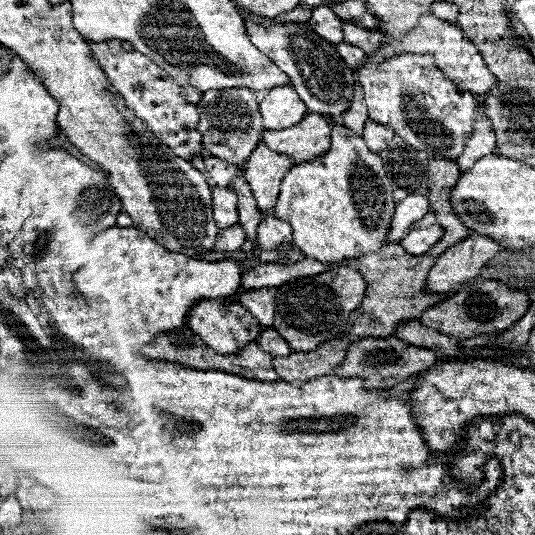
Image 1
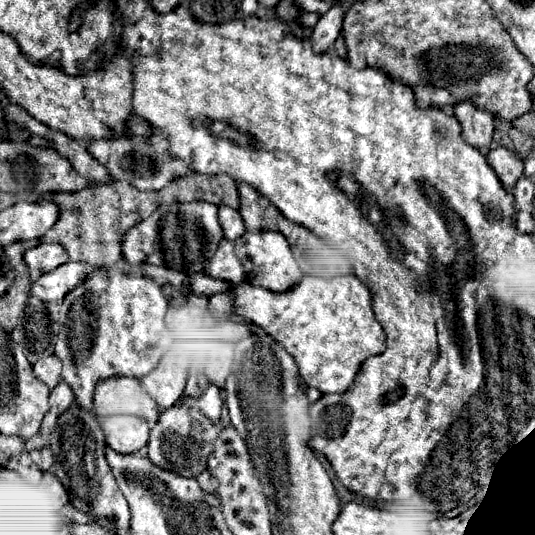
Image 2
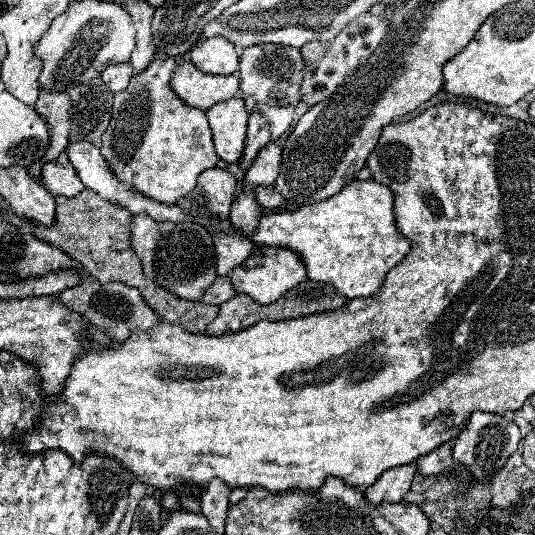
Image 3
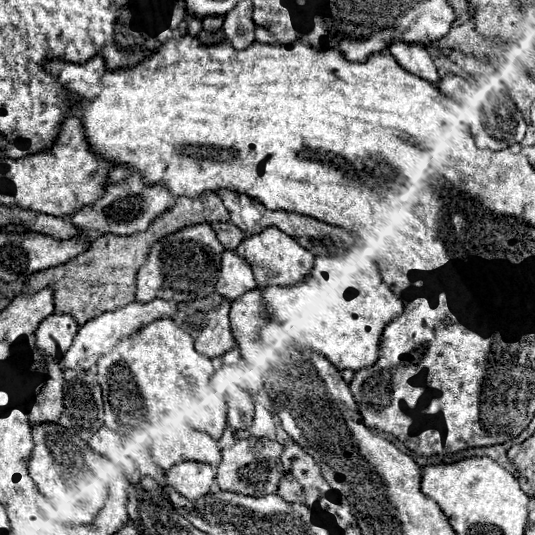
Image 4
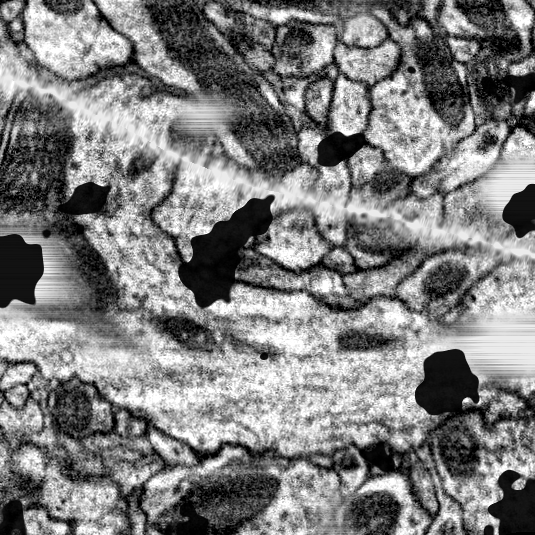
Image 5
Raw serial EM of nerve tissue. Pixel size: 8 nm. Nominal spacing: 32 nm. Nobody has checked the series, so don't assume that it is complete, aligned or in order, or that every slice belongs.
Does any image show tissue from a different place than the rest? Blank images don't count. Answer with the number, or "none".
none

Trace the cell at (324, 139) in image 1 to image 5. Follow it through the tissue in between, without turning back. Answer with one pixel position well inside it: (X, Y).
(370, 66)

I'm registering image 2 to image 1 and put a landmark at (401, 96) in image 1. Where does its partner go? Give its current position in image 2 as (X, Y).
(12, 396)

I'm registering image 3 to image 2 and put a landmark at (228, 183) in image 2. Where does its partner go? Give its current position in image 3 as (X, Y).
(195, 326)

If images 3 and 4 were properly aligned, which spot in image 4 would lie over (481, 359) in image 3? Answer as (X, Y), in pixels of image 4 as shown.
(482, 200)

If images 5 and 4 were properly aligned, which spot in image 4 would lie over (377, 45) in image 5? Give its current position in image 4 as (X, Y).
(178, 463)

